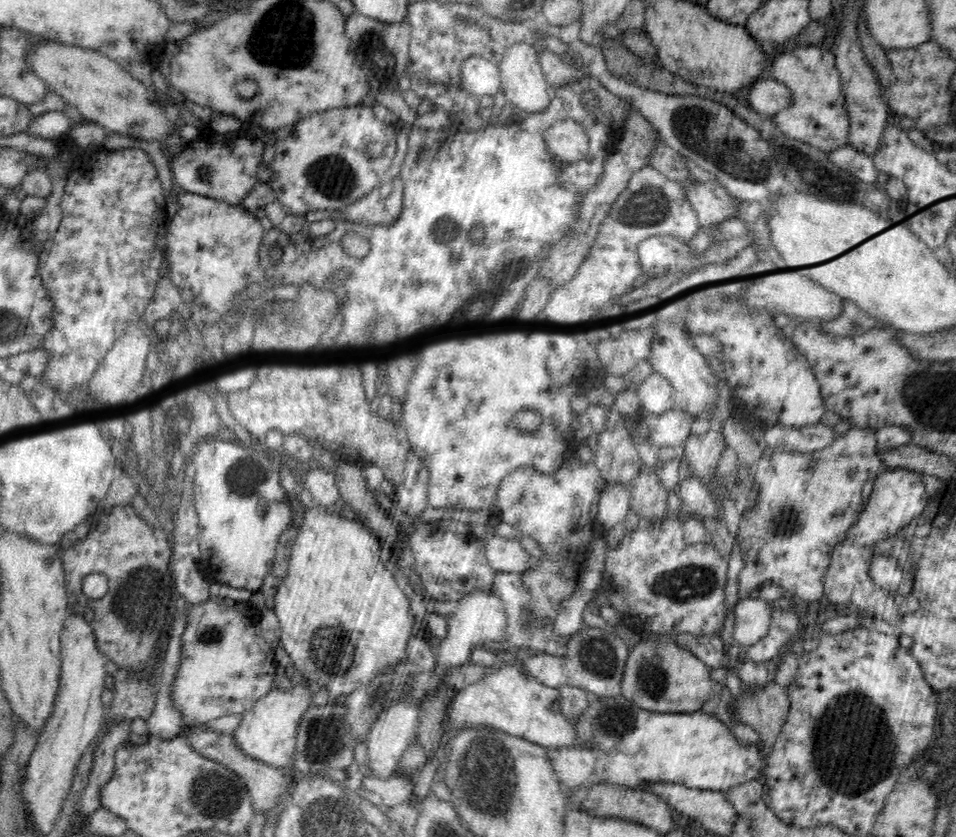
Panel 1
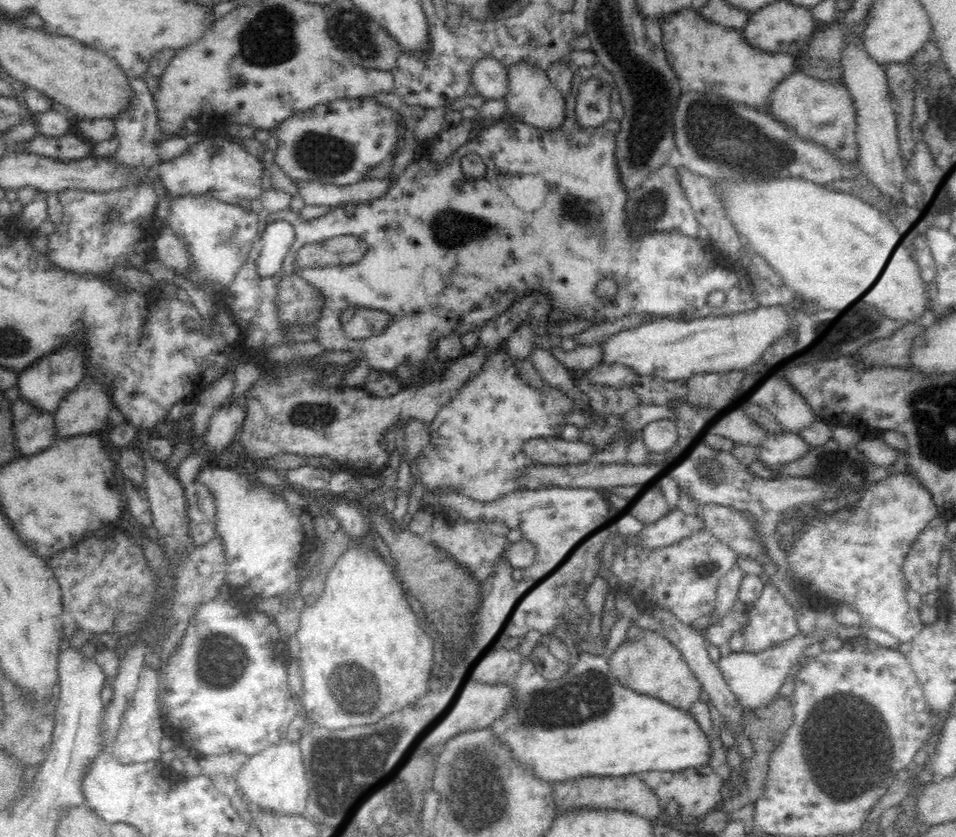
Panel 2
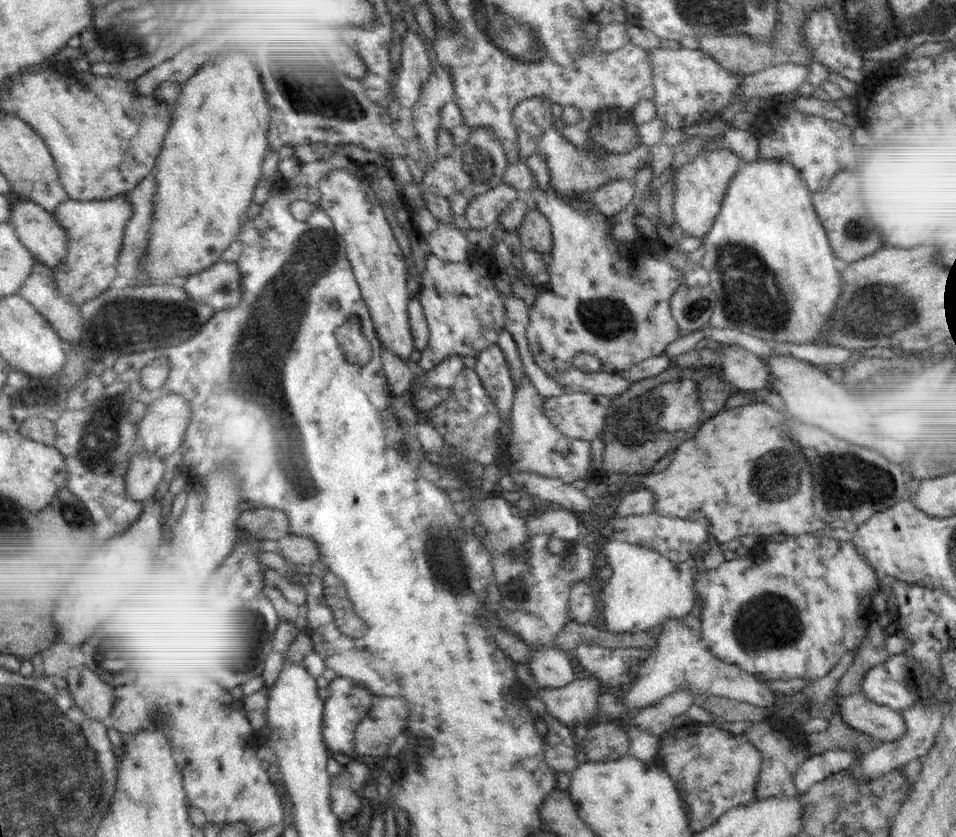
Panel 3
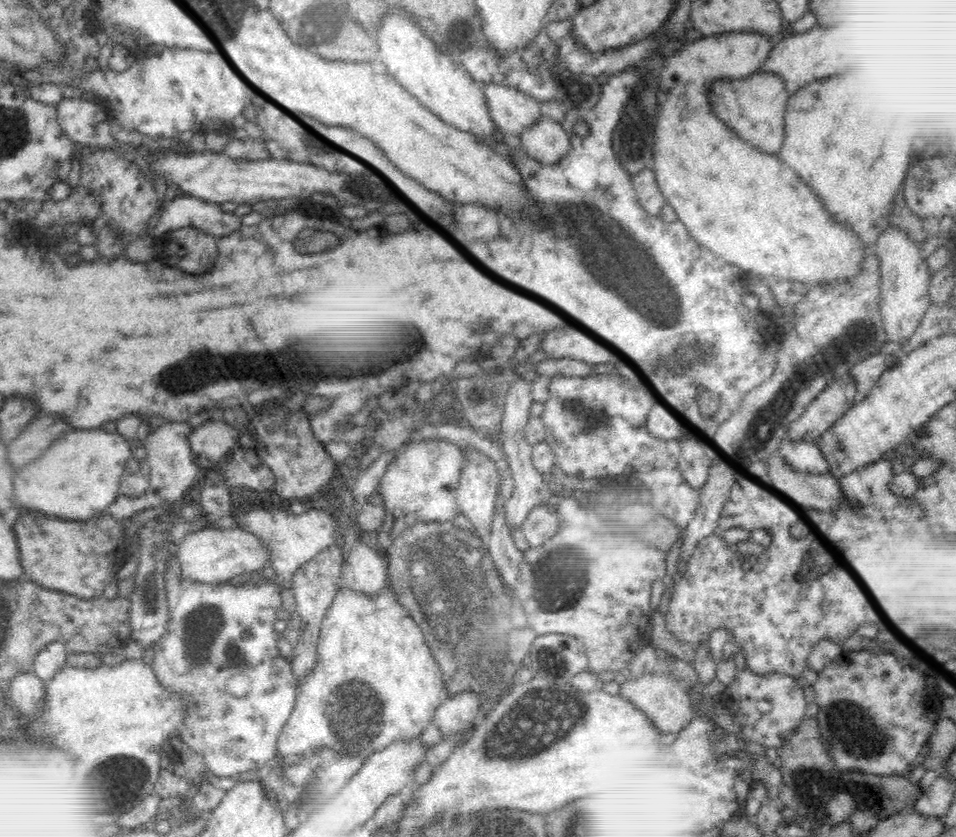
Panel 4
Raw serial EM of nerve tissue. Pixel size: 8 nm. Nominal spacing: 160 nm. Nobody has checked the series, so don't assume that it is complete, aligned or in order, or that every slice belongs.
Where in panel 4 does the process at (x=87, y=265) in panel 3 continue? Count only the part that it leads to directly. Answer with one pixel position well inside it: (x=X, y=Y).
(x=756, y=108)

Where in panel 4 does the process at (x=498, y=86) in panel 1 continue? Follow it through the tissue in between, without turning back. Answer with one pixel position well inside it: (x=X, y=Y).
(x=513, y=112)

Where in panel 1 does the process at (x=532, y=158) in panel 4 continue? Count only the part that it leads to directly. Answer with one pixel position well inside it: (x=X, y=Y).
(x=523, y=84)

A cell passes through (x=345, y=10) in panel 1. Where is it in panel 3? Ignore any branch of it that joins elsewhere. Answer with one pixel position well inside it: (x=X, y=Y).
(x=93, y=696)

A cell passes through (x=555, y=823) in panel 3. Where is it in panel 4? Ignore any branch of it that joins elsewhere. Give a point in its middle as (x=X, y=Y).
(x=31, y=444)

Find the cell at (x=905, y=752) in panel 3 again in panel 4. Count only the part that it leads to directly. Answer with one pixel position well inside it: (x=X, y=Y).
(x=27, y=690)

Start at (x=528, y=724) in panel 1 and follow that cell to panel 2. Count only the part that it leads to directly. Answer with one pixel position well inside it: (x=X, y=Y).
(x=462, y=708)

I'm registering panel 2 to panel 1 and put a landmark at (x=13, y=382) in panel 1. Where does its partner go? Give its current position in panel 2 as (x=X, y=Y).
(x=4, y=381)

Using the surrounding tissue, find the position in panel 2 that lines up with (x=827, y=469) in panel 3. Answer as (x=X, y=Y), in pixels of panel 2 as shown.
(x=353, y=758)

